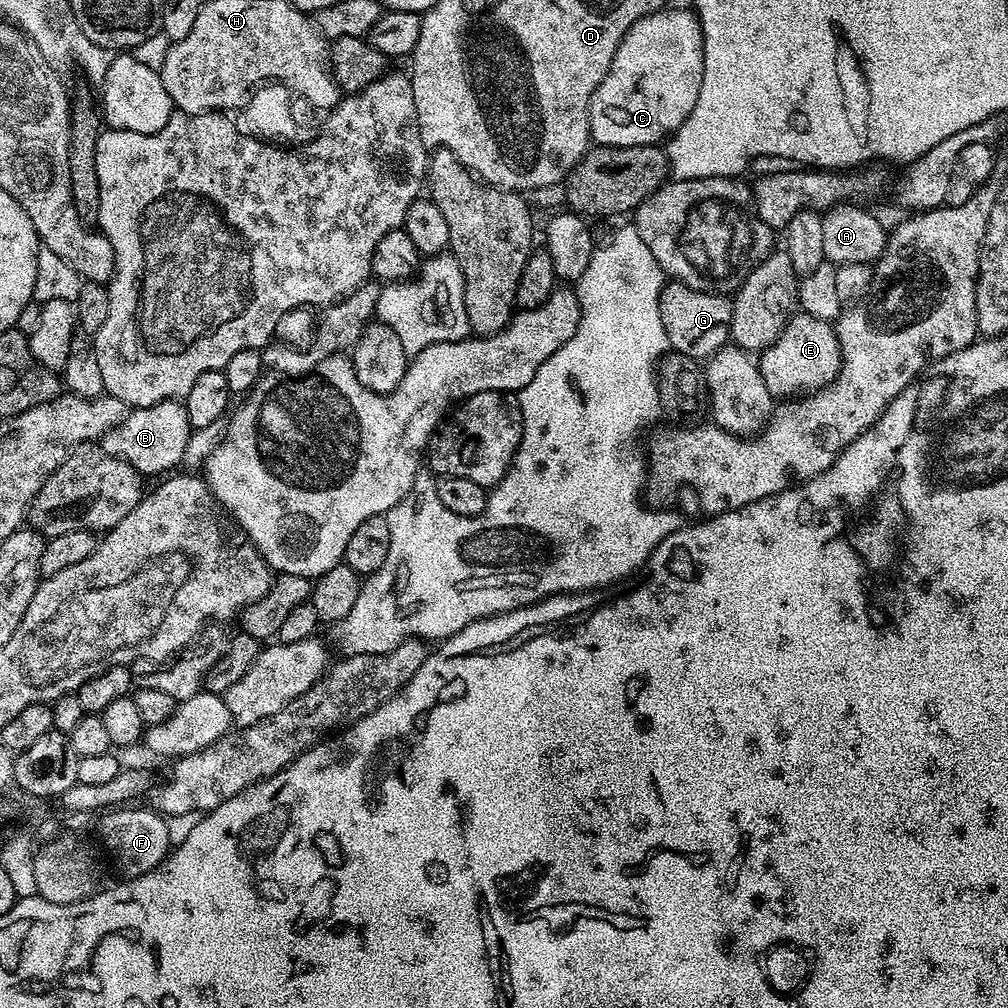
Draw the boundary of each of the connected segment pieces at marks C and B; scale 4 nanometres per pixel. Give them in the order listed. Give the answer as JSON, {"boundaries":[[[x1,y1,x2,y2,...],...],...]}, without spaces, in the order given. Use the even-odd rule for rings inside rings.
{"boundaries":[[[668,6,659,12,651,12,634,22,634,26,630,26,630,30,622,38,614,54,614,62,610,62,610,70,606,70,606,78,602,78,598,90,594,90,588,107,592,140,597,145,617,148,660,144,676,132,678,126,682,126,682,122,686,122,686,118,694,110,694,102,698,102,698,90,702,90,704,35,695,11,685,8]],[[163,400,154,406,131,409,128,417,119,426,100,437,98,446,106,454,117,456,134,466,141,477,159,477,161,474,171,473,175,469,172,467,183,461,186,444,193,431,183,403,180,400]]]}

